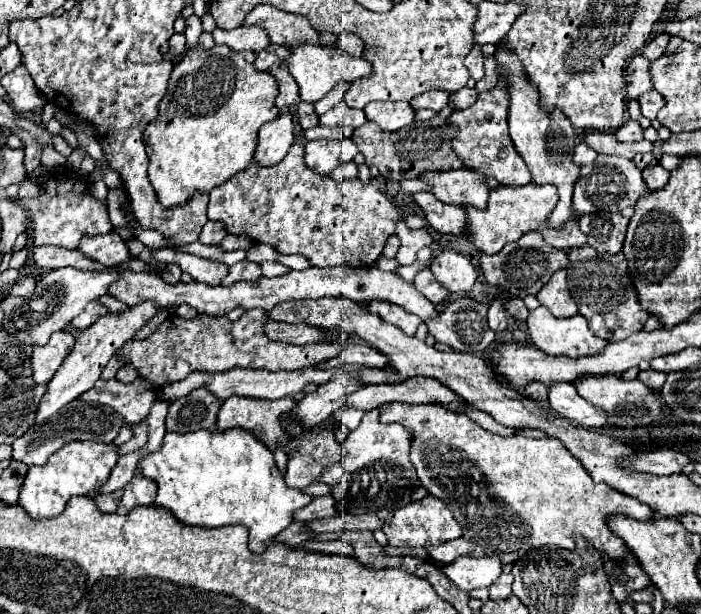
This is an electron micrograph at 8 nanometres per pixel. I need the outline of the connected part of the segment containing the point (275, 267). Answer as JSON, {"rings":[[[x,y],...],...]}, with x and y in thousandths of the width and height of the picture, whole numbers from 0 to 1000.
{"rings":[[[381,425],[372,435],[375,435],[375,448],[378,451],[395,451],[395,448],[404,448],[404,445],[412,445],[415,441],[412,435],[407,435],[407,432],[395,428],[395,425]]]}

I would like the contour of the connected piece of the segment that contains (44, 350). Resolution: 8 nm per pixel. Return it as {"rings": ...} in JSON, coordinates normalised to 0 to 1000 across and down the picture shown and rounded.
{"rings":[[[81,539],[73,546],[67,562],[50,562],[47,565],[47,621],[53,627],[67,627],[76,614],[76,607],[84,601],[90,585],[101,575],[104,568],[104,546],[96,539]]]}

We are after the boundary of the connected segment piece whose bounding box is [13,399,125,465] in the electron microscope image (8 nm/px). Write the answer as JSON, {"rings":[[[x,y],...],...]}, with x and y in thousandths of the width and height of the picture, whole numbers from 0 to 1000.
{"rings":[[[107,650],[107,653],[96,656],[87,669],[81,669],[76,679],[70,679],[64,689],[41,699],[33,712],[21,715],[19,718],[19,748],[33,751],[36,757],[61,757],[70,741],[76,741],[81,731],[87,731],[98,718],[133,715],[133,718],[144,718],[144,721],[158,721],[175,689],[178,686],[173,682],[173,676],[164,673],[161,666],[153,666],[153,660]]]}

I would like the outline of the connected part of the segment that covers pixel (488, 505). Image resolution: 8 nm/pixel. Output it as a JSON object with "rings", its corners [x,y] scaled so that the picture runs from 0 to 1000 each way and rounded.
{"rings":[[[549,656],[544,663],[546,689],[575,689],[589,702],[586,721],[586,754],[595,764],[595,777],[603,793],[638,819],[649,849],[658,855],[660,871],[692,894],[692,904],[709,904],[718,920],[732,920],[740,907],[752,904],[757,894],[769,891],[800,891],[820,894],[820,875],[829,871],[852,897],[872,904],[874,910],[889,910],[889,901],[897,901],[889,878],[872,868],[869,842],[894,839],[912,849],[932,845],[932,832],[912,819],[909,813],[889,806],[866,790],[846,787],[837,764],[829,751],[820,748],[812,731],[792,712],[749,715],[749,712],[715,712],[686,699],[666,676],[646,673],[623,660],[575,660],[575,656]]]}

